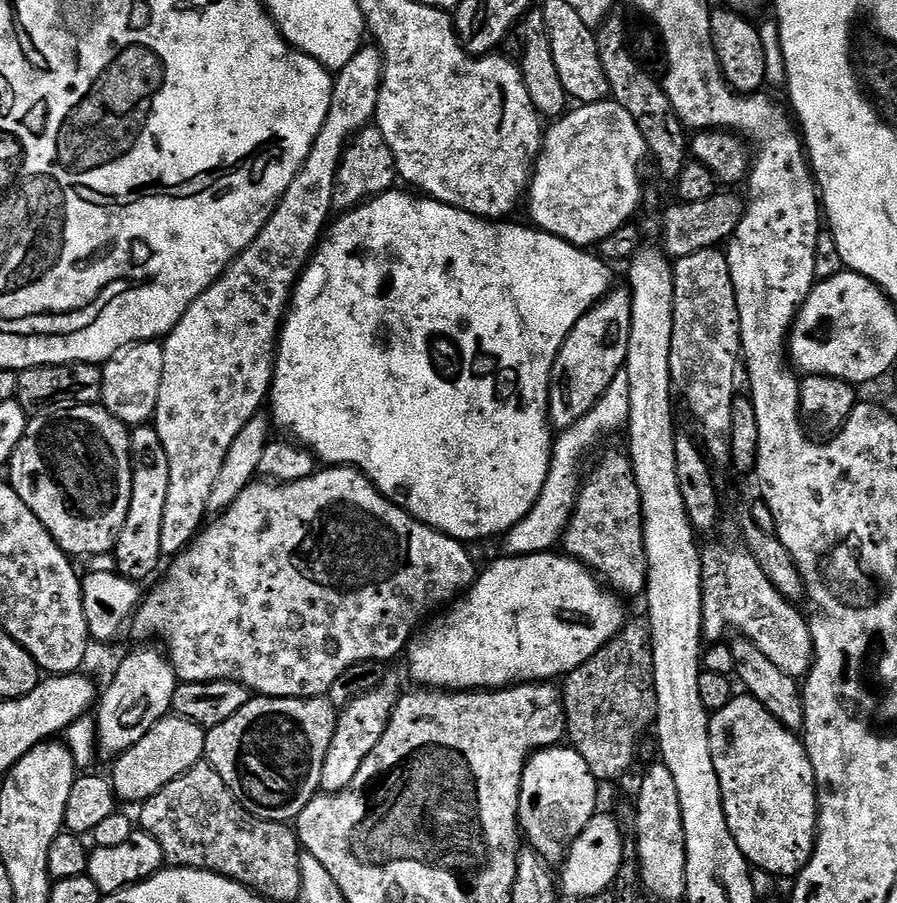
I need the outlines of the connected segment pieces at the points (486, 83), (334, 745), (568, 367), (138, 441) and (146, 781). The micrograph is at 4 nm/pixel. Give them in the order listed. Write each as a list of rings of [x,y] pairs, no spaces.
[[[440,10],[435,13],[436,20],[428,20],[424,26],[417,28],[416,32],[380,32],[374,40],[375,47],[380,49],[380,55],[384,58],[384,77],[380,83],[378,94],[378,106],[376,107],[375,127],[382,130],[382,138],[394,150],[394,162],[396,174],[401,181],[404,180],[417,193],[425,197],[437,200],[443,204],[454,206],[463,212],[469,212],[480,216],[483,220],[503,221],[516,207],[521,207],[528,191],[528,185],[532,183],[532,176],[537,160],[542,151],[542,117],[537,112],[534,102],[530,102],[530,94],[526,91],[526,82],[520,73],[519,63],[507,60],[501,54],[489,54],[486,56],[472,56],[460,45],[460,35],[456,32],[456,21],[453,13],[448,10]]]
[[[378,687],[354,699],[337,715],[334,738],[330,742],[330,754],[326,754],[326,762],[322,765],[321,793],[346,790],[346,786],[354,782],[358,770],[362,770],[362,762],[370,758],[370,750],[374,750],[378,742],[382,742],[382,734],[386,734],[386,726],[402,695],[401,689],[388,687]]]
[[[616,286],[608,295],[603,296],[599,302],[590,309],[582,319],[570,330],[562,350],[558,350],[558,358],[554,362],[554,370],[548,387],[548,418],[549,421],[568,420],[575,422],[586,418],[602,394],[614,382],[619,372],[624,371],[626,354],[630,350],[630,322],[632,321],[632,294],[627,287]]]
[[[151,423],[133,427],[130,432],[130,458],[132,459],[132,497],[130,510],[126,514],[126,522],[116,539],[114,555],[117,560],[116,572],[127,580],[145,582],[156,572],[160,560],[164,556],[162,550],[162,513],[166,510],[166,493],[170,490],[170,458],[166,458],[166,450],[162,446],[162,438],[158,438],[155,427]]]
[[[167,714],[155,721],[146,734],[136,745],[130,746],[120,756],[115,757],[116,764],[110,771],[112,788],[121,801],[129,800],[133,806],[149,800],[162,786],[170,786],[182,774],[186,774],[195,764],[204,760],[205,729],[194,726],[194,722],[186,722],[186,718],[175,714]]]

